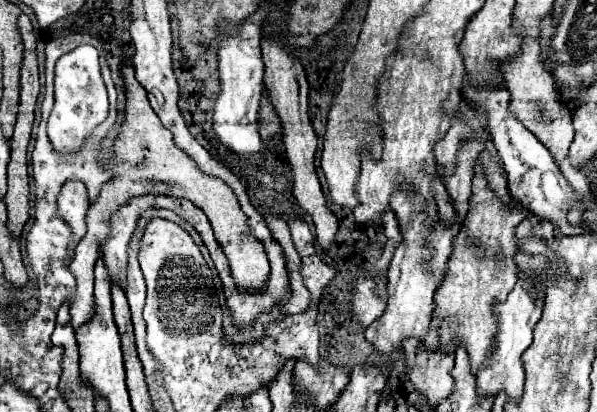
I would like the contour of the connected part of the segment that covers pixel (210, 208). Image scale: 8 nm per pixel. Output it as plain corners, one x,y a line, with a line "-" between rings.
130,61
120,63
120,75
126,87
126,107
124,107
126,117
112,143
114,157
108,161
112,179
102,185
98,197
90,203
88,213
86,213
88,233
78,243
76,255
68,267
76,279
76,297
70,305
74,329
86,323
94,313
94,293
92,293
94,291
94,263
100,255
100,249
104,247
104,241
108,239
110,217
114,215
116,209
120,209
134,195
162,193
162,195
172,195
172,197
188,197
192,203
204,209
204,213
208,215
212,223
214,235
230,261
232,277
240,287
260,291
270,273
266,251
262,243
250,235
250,227
246,225
246,215
242,213
232,189
216,177
202,175
198,165
174,145
172,133
160,123
158,115
152,111
148,97
146,97
146,89
136,81
134,67

